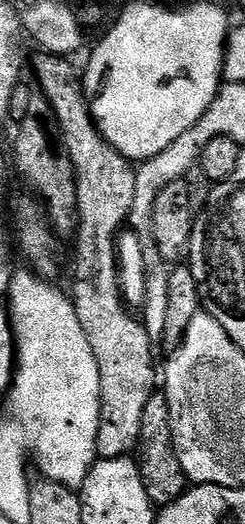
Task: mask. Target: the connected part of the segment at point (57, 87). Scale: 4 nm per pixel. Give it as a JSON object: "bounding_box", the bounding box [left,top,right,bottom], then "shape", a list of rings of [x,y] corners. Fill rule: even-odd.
{"bounding_box":[33,52,155,458],"shape":[[[38,52],[33,61],[33,73],[37,76],[40,92],[45,94],[53,114],[57,120],[57,128],[67,155],[71,159],[71,167],[75,171],[75,187],[77,188],[77,270],[73,273],[73,293],[71,300],[78,313],[83,331],[91,343],[95,359],[98,360],[99,383],[101,384],[101,417],[98,419],[98,458],[130,456],[139,446],[139,423],[143,423],[143,407],[147,407],[147,399],[155,392],[153,386],[153,349],[144,324],[125,314],[125,305],[121,302],[121,289],[117,286],[117,249],[113,240],[117,232],[128,222],[131,203],[135,203],[135,179],[137,170],[134,162],[127,160],[99,131],[89,110],[89,98],[85,96],[85,82],[82,74],[72,65],[70,58],[56,53]]]}

